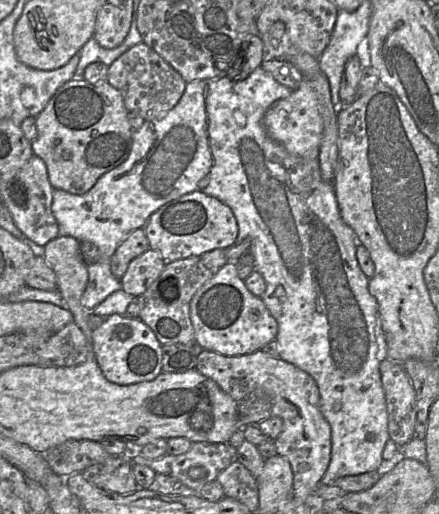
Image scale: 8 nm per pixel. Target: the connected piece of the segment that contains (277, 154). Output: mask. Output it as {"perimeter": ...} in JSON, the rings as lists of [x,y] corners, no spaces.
{"perimeter":[[[259,66],[247,78],[243,80],[232,80],[228,77],[219,79],[196,80],[186,84],[185,91],[178,103],[164,116],[157,119],[146,120],[140,129],[133,131],[132,145],[127,159],[116,168],[103,174],[95,185],[86,193],[76,195],[64,190],[54,189],[52,200],[52,214],[54,215],[59,229],[59,236],[70,236],[79,242],[87,241],[94,244],[100,251],[100,261],[87,265],[88,283],[81,297],[81,305],[88,310],[94,309],[112,293],[121,290],[121,282],[111,273],[110,259],[117,247],[137,229],[144,228],[149,217],[165,204],[188,193],[199,191],[211,197],[215,197],[226,204],[233,212],[237,225],[238,236],[236,243],[241,243],[245,238],[251,239],[250,252],[254,258],[254,270],[258,271],[265,283],[266,289],[260,297],[264,305],[276,320],[278,332],[276,343],[278,357],[299,369],[308,373],[315,381],[319,390],[319,409],[330,426],[331,455],[327,469],[320,484],[334,485],[334,482],[344,476],[359,475],[376,471],[382,463],[382,452],[386,442],[389,440],[387,430],[387,411],[384,390],[381,383],[379,364],[381,361],[380,349],[376,341],[376,325],[378,304],[374,296],[368,290],[369,278],[362,272],[356,257],[358,241],[354,230],[347,225],[341,217],[333,182],[322,179],[319,165],[319,150],[313,149],[299,156],[288,152],[283,145],[273,140],[267,133],[263,118],[267,110],[280,99],[290,96],[292,89],[277,82],[271,74]]]}

